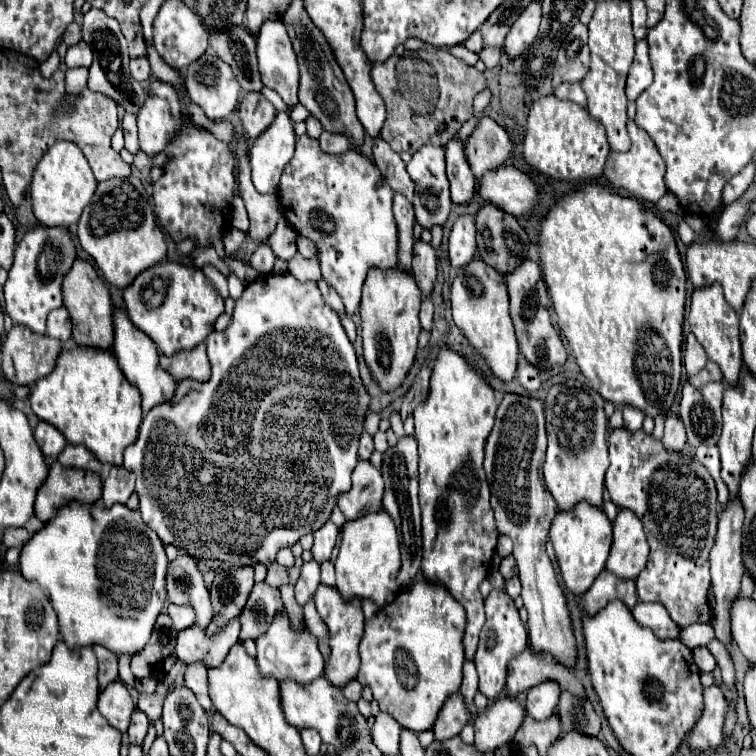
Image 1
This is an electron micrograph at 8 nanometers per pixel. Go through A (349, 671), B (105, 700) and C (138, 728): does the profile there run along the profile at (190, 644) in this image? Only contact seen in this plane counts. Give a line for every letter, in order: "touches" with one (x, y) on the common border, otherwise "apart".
A: apart
B: apart
C: apart

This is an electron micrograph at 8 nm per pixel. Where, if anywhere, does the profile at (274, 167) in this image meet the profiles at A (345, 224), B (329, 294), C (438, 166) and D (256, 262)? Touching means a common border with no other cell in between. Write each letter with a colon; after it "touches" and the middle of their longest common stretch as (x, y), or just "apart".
A: touches (285, 165)
B: apart
C: apart
D: apart

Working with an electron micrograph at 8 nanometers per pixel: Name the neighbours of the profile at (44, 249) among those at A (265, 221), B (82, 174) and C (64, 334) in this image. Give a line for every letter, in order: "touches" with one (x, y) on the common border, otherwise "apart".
A: apart
B: touches (55, 226)
C: touches (48, 315)

